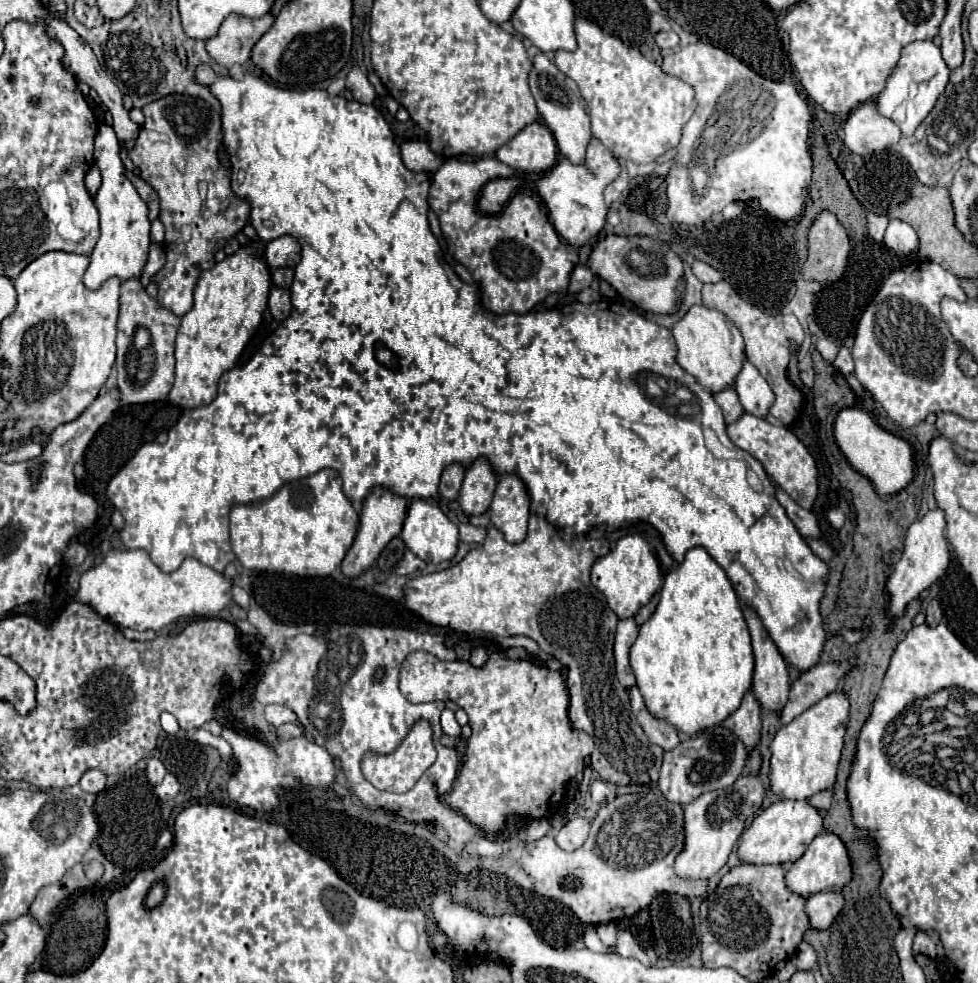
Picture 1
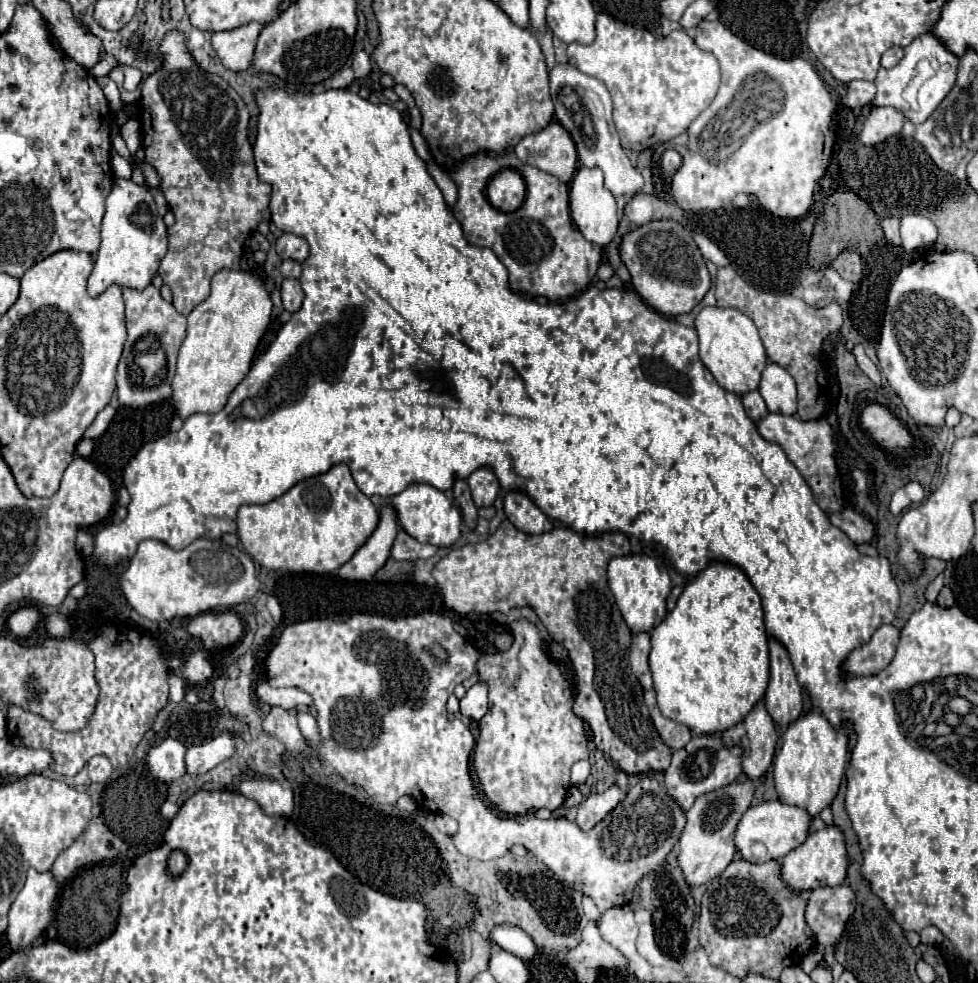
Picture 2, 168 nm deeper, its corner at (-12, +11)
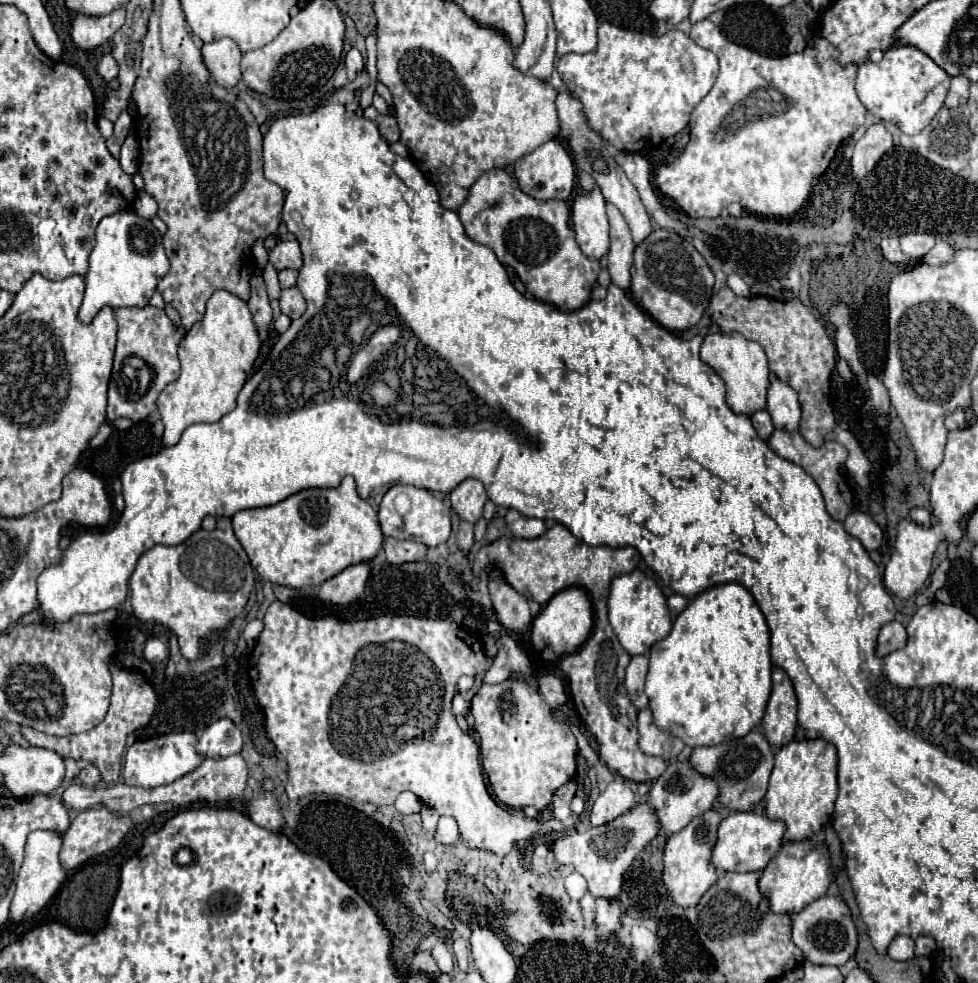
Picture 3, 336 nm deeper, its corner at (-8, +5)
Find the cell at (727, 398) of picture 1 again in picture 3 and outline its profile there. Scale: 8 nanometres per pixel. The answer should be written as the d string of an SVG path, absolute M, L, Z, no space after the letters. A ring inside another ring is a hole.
M761 409L761 411L755 411L751 417L751 423L753 423L753 427L755 427L755 431L757 431L757 435L761 437L761 439L767 439L771 433L773 433L773 423L771 423L771 417L769 417L769 413L765 411L765 409Z

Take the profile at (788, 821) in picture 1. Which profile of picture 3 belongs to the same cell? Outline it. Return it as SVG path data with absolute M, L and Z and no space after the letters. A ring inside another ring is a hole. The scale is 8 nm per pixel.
M753 811L731 813L719 825L719 841L713 849L713 863L719 871L763 871L769 861L777 855L783 845L785 821L769 819L767 815L757 815Z

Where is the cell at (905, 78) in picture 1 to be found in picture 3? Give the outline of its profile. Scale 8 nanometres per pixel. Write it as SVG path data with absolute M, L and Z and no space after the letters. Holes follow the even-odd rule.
M899 45L885 51L879 63L867 63L859 67L857 95L867 111L875 115L875 119L895 123L905 135L917 135L943 107L949 81L951 77L923 51L913 45Z

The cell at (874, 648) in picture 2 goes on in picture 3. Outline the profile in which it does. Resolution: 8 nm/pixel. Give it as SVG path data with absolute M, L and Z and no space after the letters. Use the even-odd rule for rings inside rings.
M891 621L881 627L877 637L877 657L887 657L891 651L901 649L907 643L907 631L899 621Z

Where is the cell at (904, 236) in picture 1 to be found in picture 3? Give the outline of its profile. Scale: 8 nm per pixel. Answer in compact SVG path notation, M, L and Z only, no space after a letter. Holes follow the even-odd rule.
M905 233L901 235L901 251L911 259L921 259L935 245L935 237L929 233Z

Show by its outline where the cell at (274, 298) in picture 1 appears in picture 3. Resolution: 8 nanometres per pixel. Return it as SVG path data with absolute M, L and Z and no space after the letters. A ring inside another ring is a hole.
M289 287L281 291L279 307L281 307L281 313L285 313L289 319L297 319L305 313L305 299L297 287Z

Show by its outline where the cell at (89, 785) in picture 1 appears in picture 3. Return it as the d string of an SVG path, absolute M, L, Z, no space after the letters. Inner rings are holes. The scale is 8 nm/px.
M89 765L89 767L81 769L79 781L81 781L83 785L87 785L87 787L95 787L95 785L101 781L101 773L99 773L99 769L97 769L95 765Z

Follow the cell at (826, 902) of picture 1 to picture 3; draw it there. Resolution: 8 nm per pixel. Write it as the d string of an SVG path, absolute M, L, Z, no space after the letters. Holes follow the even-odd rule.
M823 895L799 911L793 917L793 943L803 951L805 961L811 961L815 965L841 967L855 953L857 945L857 931L845 901L841 897Z

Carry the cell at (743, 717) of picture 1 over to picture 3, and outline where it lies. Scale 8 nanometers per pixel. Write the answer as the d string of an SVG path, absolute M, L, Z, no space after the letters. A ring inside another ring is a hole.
M751 729L745 737L727 741L721 745L695 747L691 753L691 765L699 773L713 777L719 783L719 801L733 811L749 811L767 793L767 781L773 771L773 749L767 737L759 729Z

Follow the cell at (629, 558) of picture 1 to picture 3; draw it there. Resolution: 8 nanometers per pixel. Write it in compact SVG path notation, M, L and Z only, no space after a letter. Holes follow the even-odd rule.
M639 569L611 579L607 607L609 607L609 623L629 655L647 653L647 649L651 649L655 641L661 641L671 631L671 617L663 591L651 577L647 577Z

